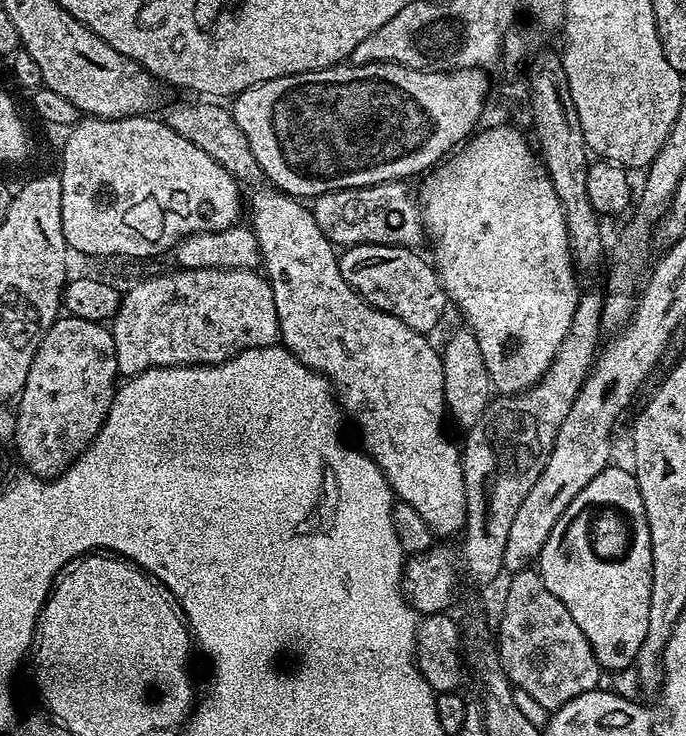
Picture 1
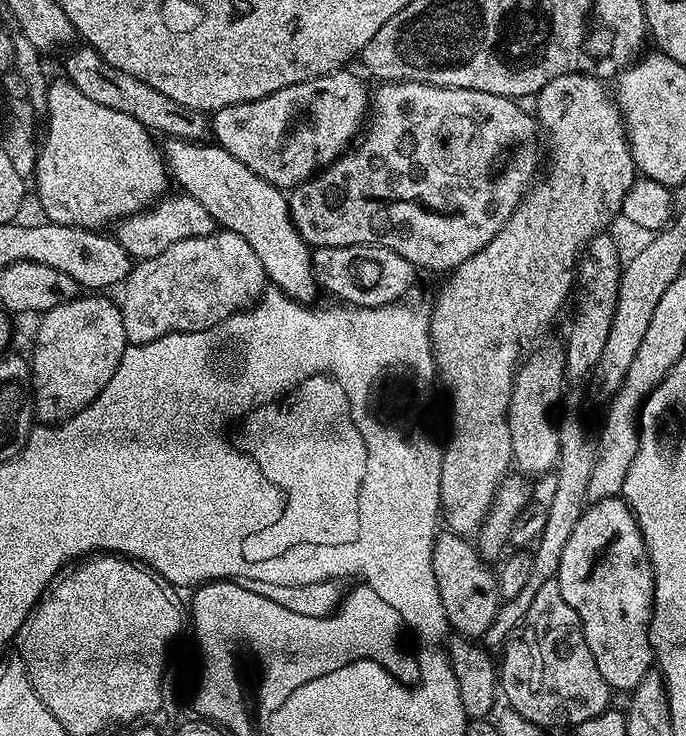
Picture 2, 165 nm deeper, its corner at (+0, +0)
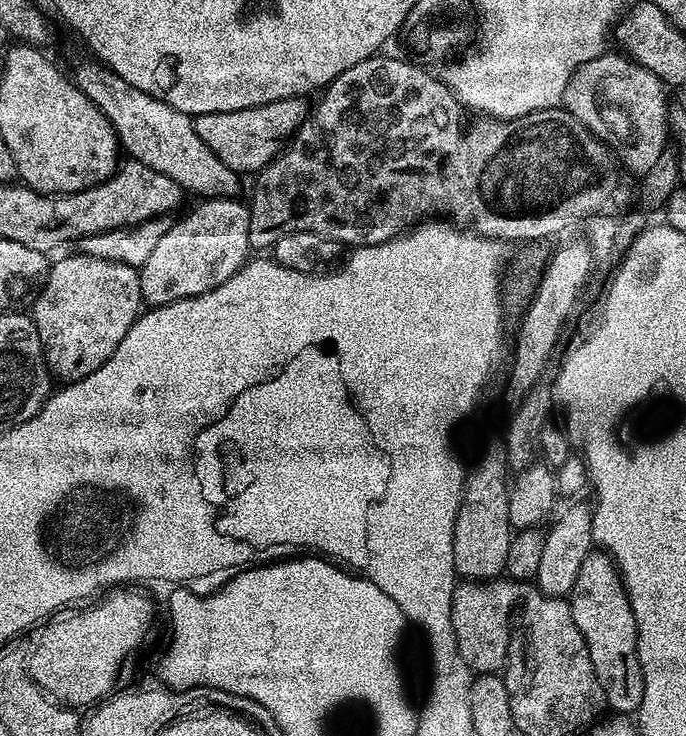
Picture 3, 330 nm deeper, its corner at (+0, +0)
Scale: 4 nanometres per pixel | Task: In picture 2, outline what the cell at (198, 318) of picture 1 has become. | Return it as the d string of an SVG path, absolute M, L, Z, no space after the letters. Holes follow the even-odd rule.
M217 230L198 238L186 238L182 242L174 242L162 250L162 254L154 254L154 258L141 260L133 267L122 285L124 300L119 301L122 326L126 326L129 344L154 342L154 338L175 332L206 330L218 326L218 322L230 318L236 312L251 308L260 299L265 287L262 262L258 262L258 254L254 254L250 242L246 242L242 234Z

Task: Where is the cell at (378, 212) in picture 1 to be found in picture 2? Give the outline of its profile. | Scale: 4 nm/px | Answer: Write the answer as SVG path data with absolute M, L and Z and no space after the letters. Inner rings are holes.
M397 80L384 82L380 89L373 91L370 96L370 119L359 137L360 148L353 147L343 153L333 164L316 173L310 180L303 180L301 184L291 189L288 196L288 210L292 213L292 221L298 234L312 248L333 248L334 246L358 246L359 244L373 244L382 246L386 250L394 250L406 262L410 262L417 270L425 268L428 272L451 273L453 268L462 266L486 242L506 226L510 214L527 195L536 177L536 166L540 162L540 144L542 148L542 129L533 113L519 108L515 99L486 94L482 90L466 90L465 88L443 88L433 84L423 84L413 80Z

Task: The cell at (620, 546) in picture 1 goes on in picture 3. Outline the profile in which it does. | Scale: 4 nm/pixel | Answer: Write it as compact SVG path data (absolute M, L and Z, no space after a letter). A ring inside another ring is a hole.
M596 550L584 559L570 593L570 603L574 622L590 650L590 662L594 662L594 674L604 691L607 707L612 707L616 714L635 713L642 702L644 679L636 645L634 610L616 564L607 552Z

